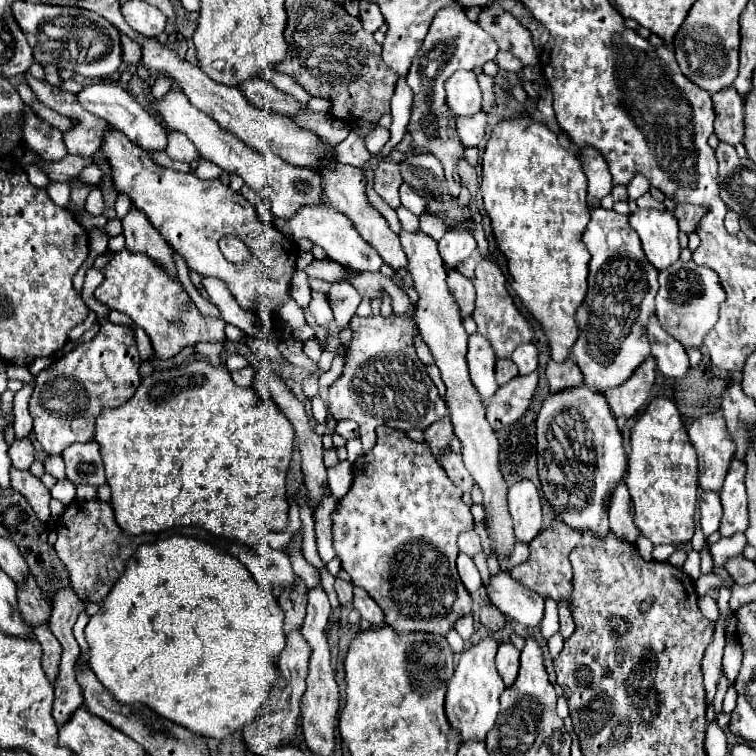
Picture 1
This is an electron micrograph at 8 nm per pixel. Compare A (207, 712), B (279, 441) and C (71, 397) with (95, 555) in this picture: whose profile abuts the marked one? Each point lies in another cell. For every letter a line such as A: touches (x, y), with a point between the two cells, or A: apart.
A: touches (119, 576)
B: touches (116, 521)
C: apart

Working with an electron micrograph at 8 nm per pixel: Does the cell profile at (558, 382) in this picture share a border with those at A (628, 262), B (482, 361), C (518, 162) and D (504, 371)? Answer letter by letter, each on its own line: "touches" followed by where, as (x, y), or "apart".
A: touches (578, 368)
B: apart
C: touches (559, 361)
D: apart

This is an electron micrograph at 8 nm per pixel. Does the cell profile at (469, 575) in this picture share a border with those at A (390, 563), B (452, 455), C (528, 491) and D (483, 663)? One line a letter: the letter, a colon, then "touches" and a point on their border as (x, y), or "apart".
A: touches (460, 577)
B: apart
C: apart
D: apart

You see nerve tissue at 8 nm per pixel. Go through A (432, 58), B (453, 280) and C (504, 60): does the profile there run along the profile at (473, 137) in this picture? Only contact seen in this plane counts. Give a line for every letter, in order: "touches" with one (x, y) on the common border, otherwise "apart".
A: touches (457, 136)
B: apart
C: apart

